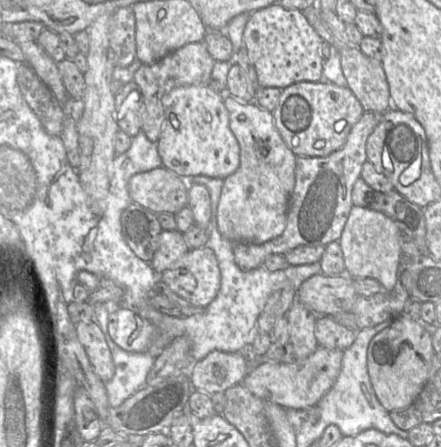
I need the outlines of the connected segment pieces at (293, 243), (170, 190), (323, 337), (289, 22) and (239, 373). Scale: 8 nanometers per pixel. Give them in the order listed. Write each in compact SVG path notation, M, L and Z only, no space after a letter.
M364 111L352 127L345 144L326 157L296 157L295 186L287 208L287 224L284 232L263 244L234 243L235 262L241 270L249 271L263 266L271 254L285 255L299 246L327 246L339 241L352 203L352 189L361 177L363 164L368 160L366 142L382 119L383 113Z
M164 166L133 175L128 183L132 201L155 214L176 214L188 206L189 184L186 179Z
M318 316L314 333L320 347L346 350L355 341L357 331L336 323L331 317Z
M272 4L252 12L244 30L243 41L255 66L260 88L276 87L283 90L302 81L325 81L320 56L323 39L301 10Z
M214 350L196 362L190 381L194 390L212 395L241 384L247 374L248 363L240 352Z

